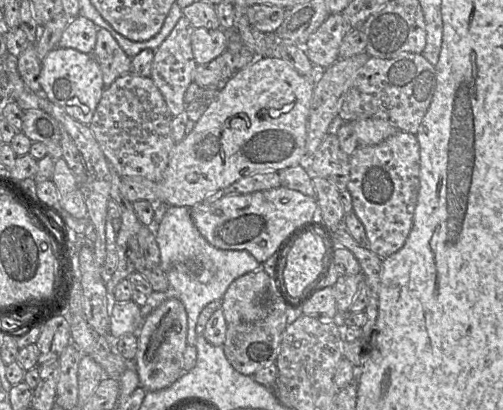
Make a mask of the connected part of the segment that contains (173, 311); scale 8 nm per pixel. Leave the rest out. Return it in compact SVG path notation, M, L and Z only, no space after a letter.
M170 298L144 318L137 333L138 349L134 368L139 384L146 391L161 390L172 385L182 375L184 351L187 347L187 314L183 303Z

